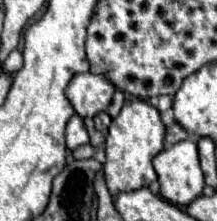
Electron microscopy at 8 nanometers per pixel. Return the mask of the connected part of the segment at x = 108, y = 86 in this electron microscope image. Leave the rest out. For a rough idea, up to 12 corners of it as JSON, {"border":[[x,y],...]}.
{"border":[[79,73],[67,85],[77,115],[105,111],[115,85],[105,75]]}

